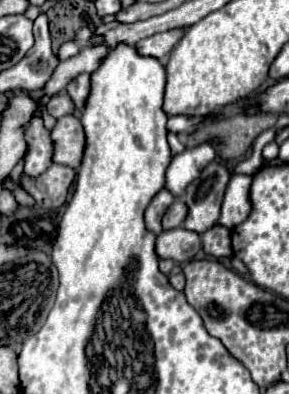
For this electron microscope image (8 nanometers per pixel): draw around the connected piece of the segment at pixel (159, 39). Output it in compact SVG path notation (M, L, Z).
M177 27L177 29L157 33L153 37L145 37L135 47L139 49L141 55L151 55L151 57L157 57L159 61L165 61L165 57L181 41L181 37L183 37L183 29Z

